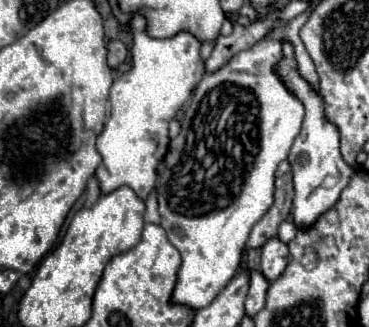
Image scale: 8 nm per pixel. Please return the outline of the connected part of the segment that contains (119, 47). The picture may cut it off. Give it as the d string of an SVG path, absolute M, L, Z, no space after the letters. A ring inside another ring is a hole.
M110 41L108 43L108 65L110 65L110 69L116 71L126 61L126 57L128 57L128 49L122 41Z

